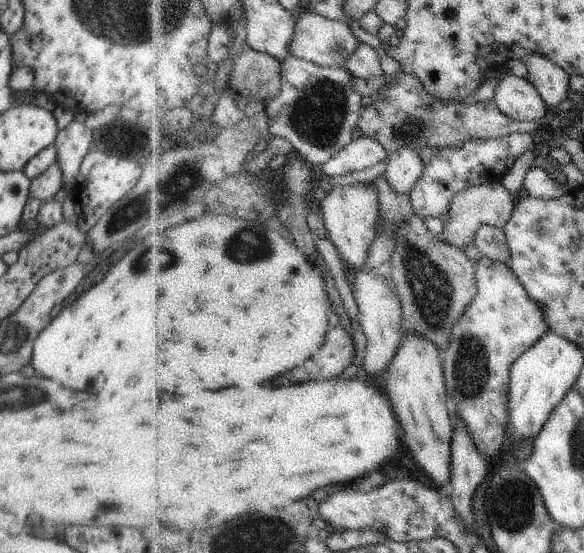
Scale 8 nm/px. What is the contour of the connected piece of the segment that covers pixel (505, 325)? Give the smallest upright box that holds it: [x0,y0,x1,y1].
[444,256,551,458]

